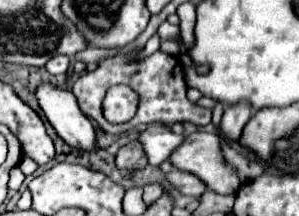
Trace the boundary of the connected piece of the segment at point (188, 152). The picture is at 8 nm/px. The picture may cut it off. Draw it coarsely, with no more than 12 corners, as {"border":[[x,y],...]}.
{"border":[[194,132],[170,162],[214,192],[236,194],[218,134]]}

